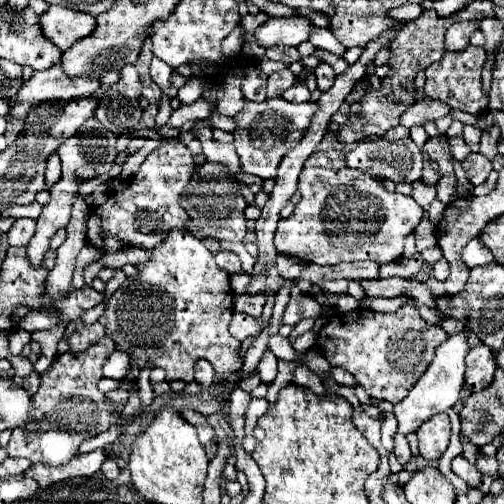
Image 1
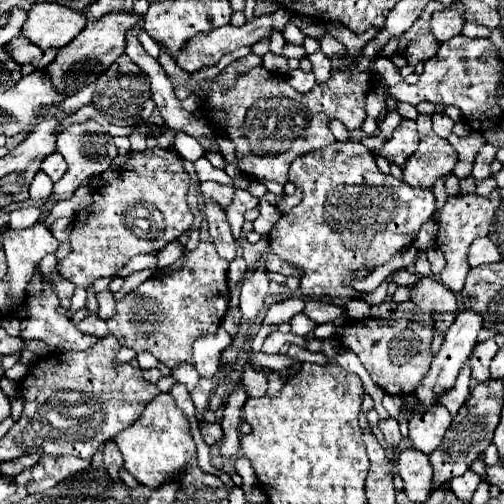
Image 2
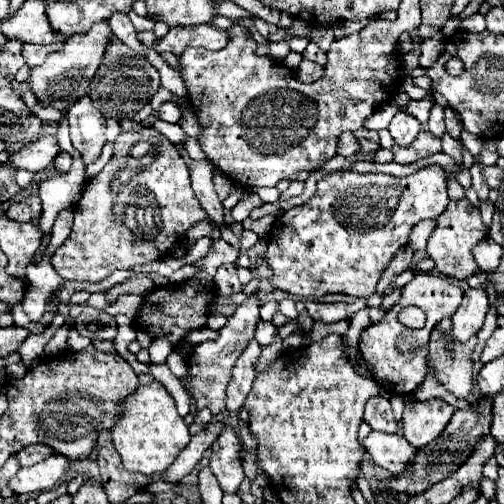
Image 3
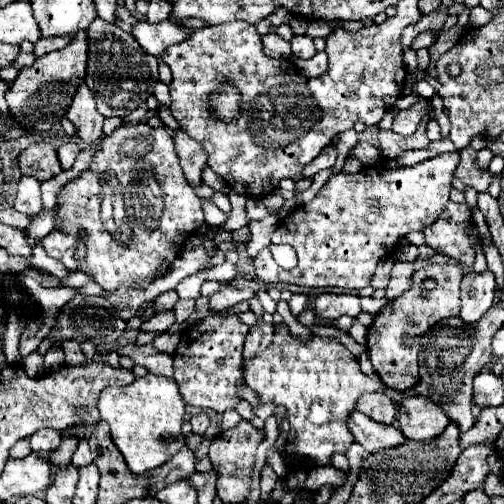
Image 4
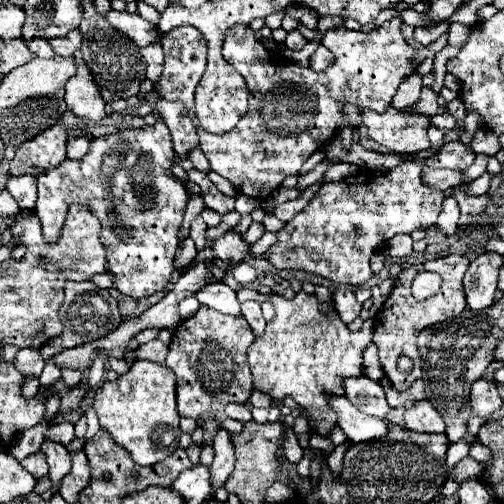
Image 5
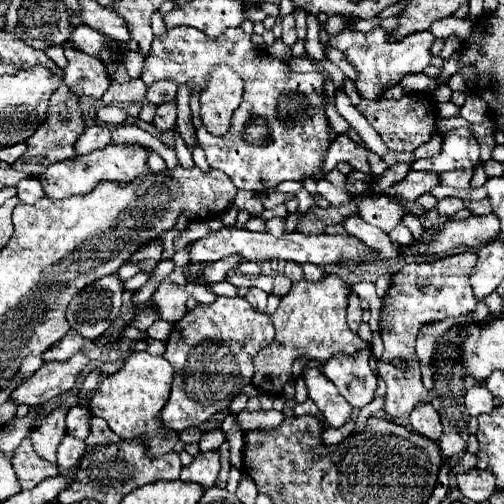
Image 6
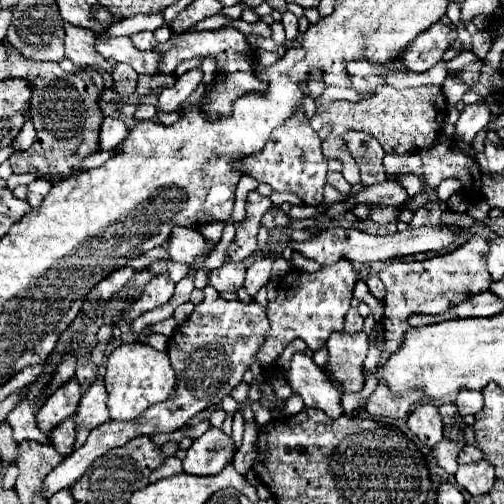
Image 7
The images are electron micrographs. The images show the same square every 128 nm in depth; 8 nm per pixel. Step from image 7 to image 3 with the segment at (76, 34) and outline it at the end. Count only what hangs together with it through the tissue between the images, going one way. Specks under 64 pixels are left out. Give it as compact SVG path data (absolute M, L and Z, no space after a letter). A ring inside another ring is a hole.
M84 96L68 110L68 122L72 146L82 154L84 166L88 166L102 154L102 146L106 144L106 118L94 108L92 100Z

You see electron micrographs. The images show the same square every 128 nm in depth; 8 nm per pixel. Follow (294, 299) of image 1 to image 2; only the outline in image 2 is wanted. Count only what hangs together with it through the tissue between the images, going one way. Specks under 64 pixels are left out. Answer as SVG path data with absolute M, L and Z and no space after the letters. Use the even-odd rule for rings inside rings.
M306 302L304 310L302 310L308 318L316 320L318 324L324 322L334 322L338 316L342 316L342 308L330 302Z

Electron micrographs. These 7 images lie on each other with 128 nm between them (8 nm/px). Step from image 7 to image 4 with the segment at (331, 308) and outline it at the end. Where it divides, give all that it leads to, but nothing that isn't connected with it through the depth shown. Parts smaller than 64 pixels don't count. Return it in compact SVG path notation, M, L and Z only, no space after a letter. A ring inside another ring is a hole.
M286 324L276 326L272 344L262 354L258 354L248 362L244 380L246 386L250 386L260 396L262 404L276 404L286 408L286 420L290 424L290 432L286 438L286 448L282 452L282 458L286 462L288 472L294 472L296 468L310 470L316 466L332 466L332 454L338 452L346 454L346 450L354 442L354 436L348 428L348 416L356 410L356 400L364 392L382 392L384 388L380 380L372 380L360 370L358 360L336 338L312 336L308 342L302 342L288 332Z

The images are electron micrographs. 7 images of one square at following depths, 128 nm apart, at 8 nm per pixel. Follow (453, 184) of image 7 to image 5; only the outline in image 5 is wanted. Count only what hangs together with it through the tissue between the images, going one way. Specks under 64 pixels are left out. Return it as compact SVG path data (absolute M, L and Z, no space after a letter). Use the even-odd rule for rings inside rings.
M478 154L476 160L474 160L474 164L472 164L468 170L464 170L464 178L466 178L466 182L472 182L472 180L480 178L480 176L486 172L486 164L488 164L488 156Z

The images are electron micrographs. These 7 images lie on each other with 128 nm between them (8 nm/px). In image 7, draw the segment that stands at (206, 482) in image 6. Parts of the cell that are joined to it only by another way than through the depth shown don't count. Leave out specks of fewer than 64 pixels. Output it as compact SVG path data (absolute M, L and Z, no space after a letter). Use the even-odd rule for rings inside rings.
M210 428L188 448L184 458L184 472L194 476L214 476L230 462L232 454L232 438L226 436L220 428Z

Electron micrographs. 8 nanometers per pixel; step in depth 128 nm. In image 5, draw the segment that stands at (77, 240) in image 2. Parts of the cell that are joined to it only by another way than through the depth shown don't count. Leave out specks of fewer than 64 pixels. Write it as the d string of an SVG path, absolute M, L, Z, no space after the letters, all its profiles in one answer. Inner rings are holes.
M162 118L154 126L146 126L144 132L128 128L94 138L84 158L64 160L60 166L38 176L38 202L34 212L42 222L44 240L48 244L56 242L68 208L72 204L84 204L100 220L100 240L108 248L106 272L112 274L114 288L136 300L166 290L180 244L178 230L182 228L190 198L184 184L172 174L174 162L172 138Z

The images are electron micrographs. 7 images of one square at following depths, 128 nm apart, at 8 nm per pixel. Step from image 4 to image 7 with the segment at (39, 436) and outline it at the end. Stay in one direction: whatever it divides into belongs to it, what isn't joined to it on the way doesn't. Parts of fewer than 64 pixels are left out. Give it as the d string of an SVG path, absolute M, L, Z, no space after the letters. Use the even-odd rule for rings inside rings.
M96 380L86 390L74 416L76 416L76 448L80 448L86 442L90 430L110 420L108 408L106 408L106 388L102 380Z

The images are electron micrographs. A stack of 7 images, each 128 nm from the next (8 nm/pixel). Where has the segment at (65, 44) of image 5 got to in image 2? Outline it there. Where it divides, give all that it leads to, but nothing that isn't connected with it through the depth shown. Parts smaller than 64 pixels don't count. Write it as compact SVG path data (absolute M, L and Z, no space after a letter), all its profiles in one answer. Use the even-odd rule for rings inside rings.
M14 36L10 42L4 44L6 52L12 56L12 60L16 60L16 64L32 64L34 68L46 68L58 54L58 50L54 48L38 48L36 44L32 44L26 36Z

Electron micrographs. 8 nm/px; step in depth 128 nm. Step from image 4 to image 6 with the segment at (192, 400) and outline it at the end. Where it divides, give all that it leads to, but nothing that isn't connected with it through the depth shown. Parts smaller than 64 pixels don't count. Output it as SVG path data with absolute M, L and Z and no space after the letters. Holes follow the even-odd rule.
M216 298L214 304L198 304L180 322L172 326L172 334L166 342L164 358L174 366L174 382L168 404L162 410L162 422L176 432L188 426L200 426L214 414L226 410L234 396L238 396L246 384L252 382L254 366L252 356L274 340L274 326L268 312L256 312L244 298Z

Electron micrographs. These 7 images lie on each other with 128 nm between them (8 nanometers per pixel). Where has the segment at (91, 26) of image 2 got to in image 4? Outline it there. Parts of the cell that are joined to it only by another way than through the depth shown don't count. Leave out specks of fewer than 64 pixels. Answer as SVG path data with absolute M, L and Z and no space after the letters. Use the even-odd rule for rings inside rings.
M78 32L72 42L56 52L50 52L42 58L36 58L36 62L28 68L22 68L18 78L12 82L12 90L8 90L6 100L10 106L12 116L24 124L24 128L30 134L48 132L54 124L64 118L64 112L68 112L72 104L72 96L76 94L78 84L84 80L84 72L88 64L88 36L86 32Z

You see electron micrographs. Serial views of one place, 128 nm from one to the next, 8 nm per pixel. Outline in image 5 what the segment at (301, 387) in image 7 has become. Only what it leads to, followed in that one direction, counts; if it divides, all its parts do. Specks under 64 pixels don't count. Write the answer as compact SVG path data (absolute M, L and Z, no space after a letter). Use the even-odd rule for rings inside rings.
M332 396L330 406L336 410L338 414L338 426L340 430L354 442L360 444L362 440L376 440L388 434L388 422L368 416L364 412L360 412L356 406L350 404L350 400L346 396Z

